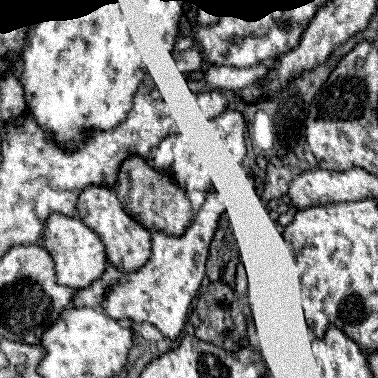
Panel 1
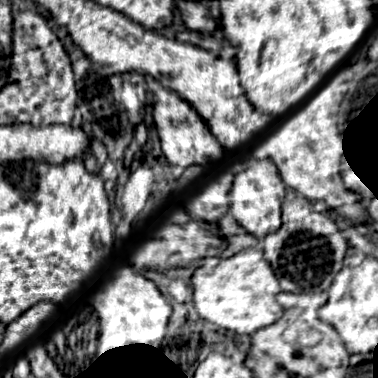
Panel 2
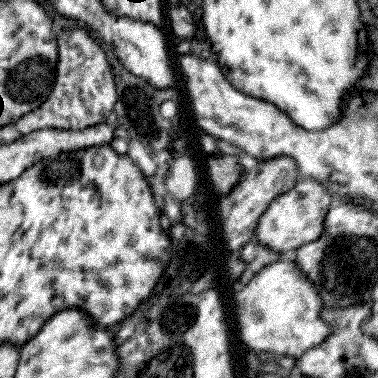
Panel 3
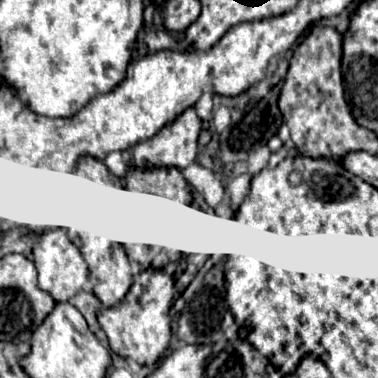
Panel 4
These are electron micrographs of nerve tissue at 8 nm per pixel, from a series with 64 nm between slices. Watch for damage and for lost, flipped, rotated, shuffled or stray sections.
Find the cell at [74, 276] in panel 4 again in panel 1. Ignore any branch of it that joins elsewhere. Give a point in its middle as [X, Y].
[79, 251]

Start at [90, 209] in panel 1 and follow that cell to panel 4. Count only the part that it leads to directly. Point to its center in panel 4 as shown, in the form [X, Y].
[110, 269]

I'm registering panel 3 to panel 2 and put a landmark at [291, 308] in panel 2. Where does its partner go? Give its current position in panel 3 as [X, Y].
[336, 322]

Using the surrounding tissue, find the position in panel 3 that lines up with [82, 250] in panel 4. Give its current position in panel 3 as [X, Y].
[272, 206]

